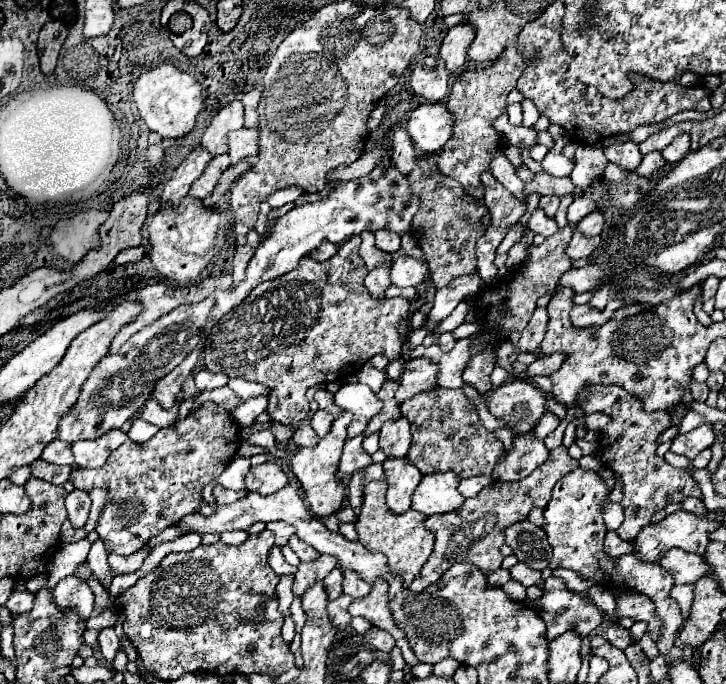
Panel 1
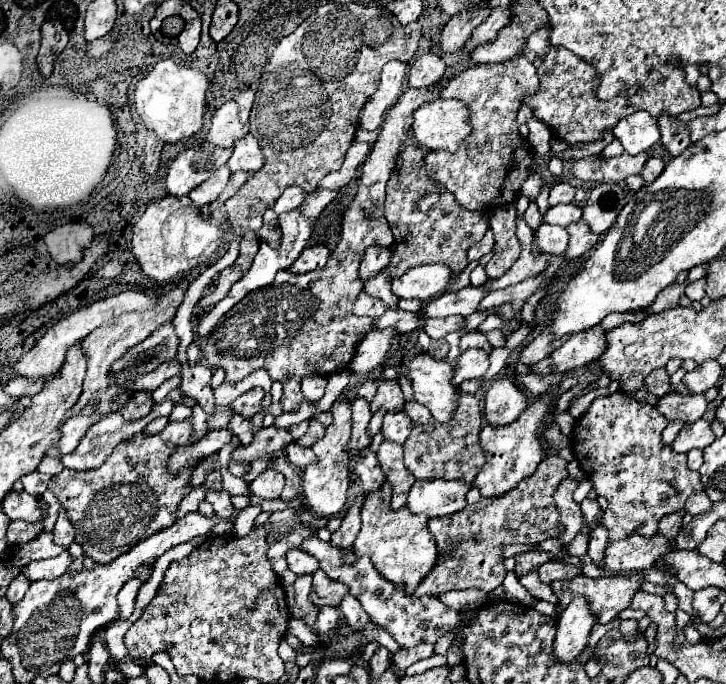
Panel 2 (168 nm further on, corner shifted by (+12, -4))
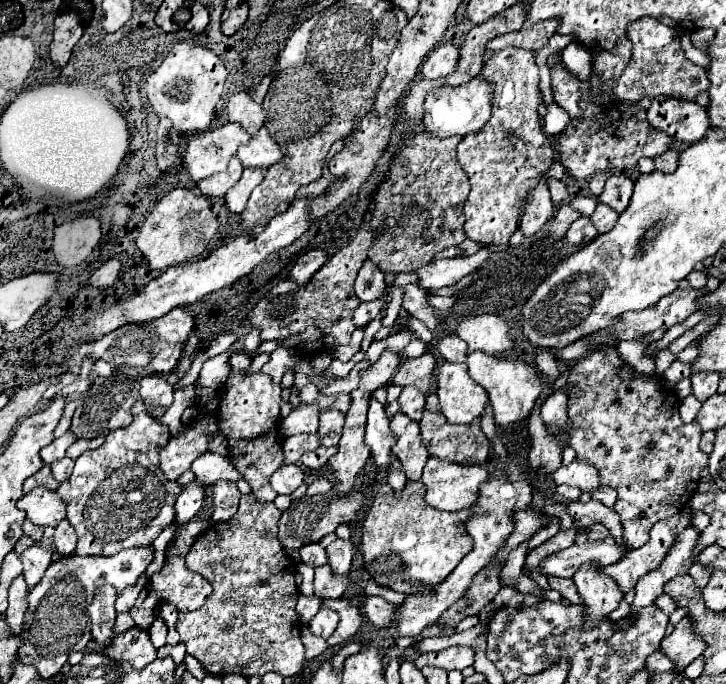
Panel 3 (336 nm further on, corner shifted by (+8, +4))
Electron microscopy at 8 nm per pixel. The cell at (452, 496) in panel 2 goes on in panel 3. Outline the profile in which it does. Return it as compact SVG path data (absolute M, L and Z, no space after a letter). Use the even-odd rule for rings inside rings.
M430 458L424 466L422 484L426 486L424 500L432 508L456 512L470 508L478 498L478 486L488 478L484 466L460 466Z

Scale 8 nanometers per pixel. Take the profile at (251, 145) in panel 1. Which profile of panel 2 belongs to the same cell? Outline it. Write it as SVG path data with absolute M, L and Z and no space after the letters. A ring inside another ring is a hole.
M246 134L244 138L236 140L234 152L226 164L232 172L244 170L244 172L258 172L264 166L264 156L260 152L260 146L252 134Z

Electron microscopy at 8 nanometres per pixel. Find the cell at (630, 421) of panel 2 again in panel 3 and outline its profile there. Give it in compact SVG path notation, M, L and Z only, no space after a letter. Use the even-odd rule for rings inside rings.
M600 348L600 352L588 352L570 370L568 382L576 386L576 394L568 398L568 416L572 422L572 434L568 446L576 450L578 460L588 460L600 474L600 484L612 486L618 492L614 504L616 514L622 520L622 538L628 548L640 548L648 542L648 530L664 518L680 512L696 492L700 482L700 472L708 466L708 454L700 452L700 428L692 422L690 426L682 424L678 416L680 398L672 390L656 388L654 380L638 374L634 380L620 380L616 376L618 366L624 364L616 348Z

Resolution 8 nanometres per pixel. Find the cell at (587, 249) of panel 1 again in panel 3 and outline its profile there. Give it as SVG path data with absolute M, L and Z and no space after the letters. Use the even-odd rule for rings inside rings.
M598 204L594 214L590 216L590 220L592 220L594 228L598 230L598 234L606 234L608 230L612 230L614 224L616 224L616 218L618 218L618 214L612 212L612 208L608 208L606 204Z

